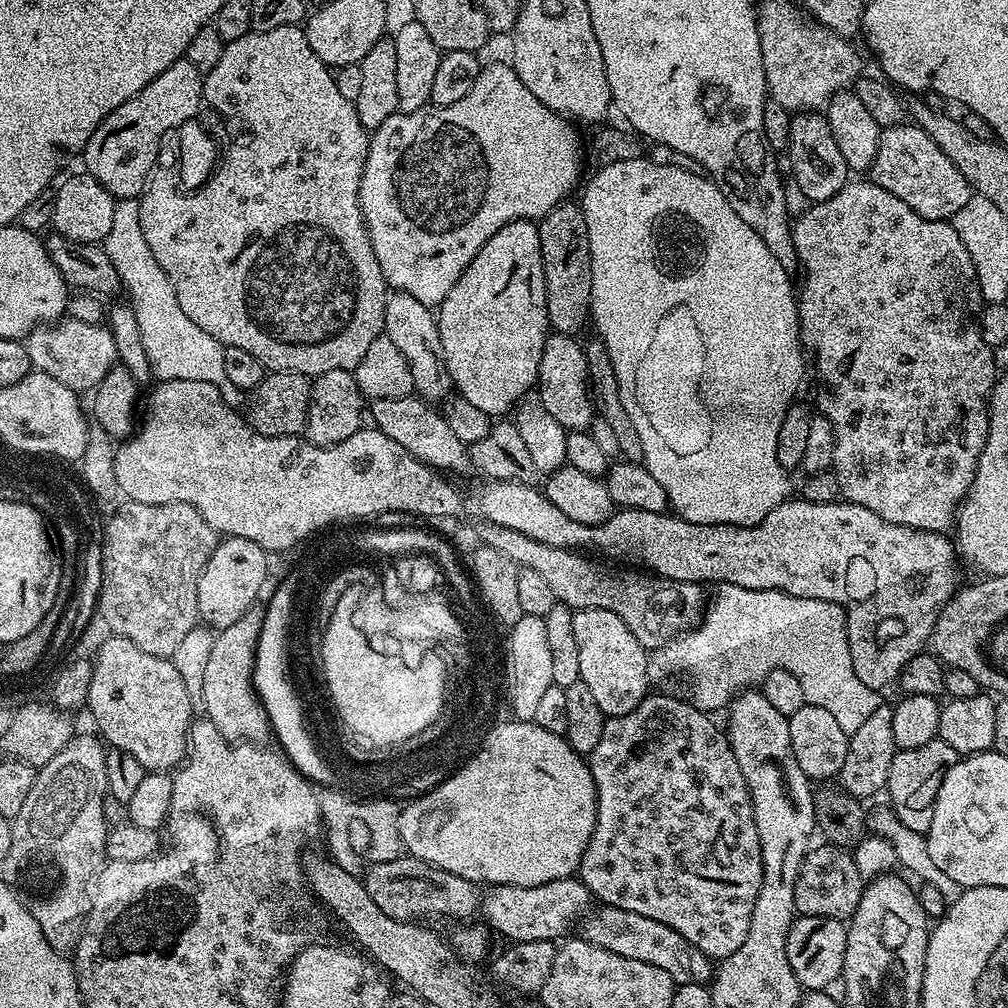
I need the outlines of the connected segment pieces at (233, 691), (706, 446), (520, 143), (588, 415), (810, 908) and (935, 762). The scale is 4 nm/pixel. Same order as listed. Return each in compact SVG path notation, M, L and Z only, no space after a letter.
M258 599L230 626L215 633L210 646L210 658L202 677L203 715L228 740L233 742L264 742L270 736L268 712L260 703L256 691L256 647L264 625L266 604Z
M641 158L614 162L600 168L597 176L589 182L582 207L590 238L591 319L594 321L594 328L596 324L600 331L597 332L599 339L604 341L610 354L622 406L626 406L626 414L630 414L630 422L634 422L638 430L644 451L642 463L650 470L650 474L654 474L654 478L658 478L662 490L666 490L671 511L695 524L761 524L770 510L774 510L790 496L788 476L776 457L776 443L780 440L788 407L800 384L802 340L798 335L798 296L797 293L792 293L792 284L788 281L791 280L790 274L781 266L778 258L770 254L759 233L736 212L736 205L726 195L725 189L707 175L696 172L687 172L672 164L655 164L652 160Z
M511 63L492 64L481 67L478 82L474 82L474 90L462 98L462 102L454 102L445 108L429 107L419 112L402 112L397 110L393 116L386 118L382 126L378 126L368 141L368 157L360 183L360 213L364 216L364 224L368 228L368 237L372 243L374 254L378 258L378 266L384 275L384 282L389 289L405 292L418 302L429 306L438 306L450 294L454 282L470 266L470 262L486 246L486 242L502 226L514 220L539 221L557 204L565 203L580 176L580 136L576 133L577 125L567 116L550 110L526 88L522 78L516 73Z
M550 334L544 339L542 346L538 395L546 410L550 410L554 418L558 418L565 430L587 429L594 419L584 344L578 341L576 336Z
M831 842L821 845L821 848L809 847L804 854L804 861L800 864L798 882L794 882L797 913L801 916L851 921L866 887L865 877L861 876L853 853L849 849L839 848Z
M939 738L926 742L926 746L902 748L897 751L890 762L886 796L892 799L888 800L903 826L923 834L930 830L932 805L936 802L938 790L946 774L961 758L960 753L954 750L954 746L950 746L950 742Z

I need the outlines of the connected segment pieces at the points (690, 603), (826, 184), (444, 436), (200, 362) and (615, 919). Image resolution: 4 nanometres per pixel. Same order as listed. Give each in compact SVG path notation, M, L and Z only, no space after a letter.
M478 518L474 522L472 530L481 545L506 554L518 566L537 571L549 583L557 601L573 611L602 609L617 614L647 651L659 649L677 634L689 631L703 617L706 596L704 600L705 589L701 584L682 583L632 568L610 572L604 565L571 549L550 547L488 520Z
M798 114L791 122L791 142L788 158L792 174L801 194L809 203L820 203L840 193L850 180L845 156L838 150L837 140L830 130L827 117L822 114Z
M415 394L403 396L402 398L382 398L381 400L371 401L370 420L379 432L386 434L386 438L394 438L394 442L398 442L398 446L402 446L402 450L406 450L413 458L427 464L429 468L443 470L448 474L469 470L469 445L463 444L459 438L455 436L454 430L450 430L443 411L437 410L437 412L435 412L432 408L435 407L433 407L429 401L421 400L420 397Z
M139 199L116 200L114 222L110 225L110 234L106 234L102 247L105 254L110 258L110 262L114 262L114 270L118 270L120 281L126 292L128 288L129 294L132 295L130 305L136 312L142 347L147 358L149 358L153 377L160 382L166 380L206 382L220 391L220 396L231 408L243 409L246 404L245 393L240 392L238 386L234 386L234 382L230 382L230 378L226 378L226 370L222 366L224 345L217 342L210 334L206 334L206 330L202 330L202 326L194 326L194 322L190 322L190 318L186 318L182 306L178 306L178 298L174 294L174 286L170 286L170 278L166 278L162 266L158 266L158 258L154 258L153 252L150 251L150 245L146 243L146 234L142 234Z
M600 904L593 907L579 924L579 939L602 950L610 950L610 954L622 954L622 958L634 958L638 962L658 966L658 970L666 970L666 974L670 974L673 985L689 982L707 985L713 979L714 964L710 957L693 948L690 941L678 934L678 930L670 930L670 926L654 922L654 918L645 918L642 914L634 914L630 910Z

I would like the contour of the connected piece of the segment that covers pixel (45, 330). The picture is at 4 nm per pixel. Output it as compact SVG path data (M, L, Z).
M64 318L55 326L37 328L27 336L26 343L33 369L50 374L50 378L62 382L67 388L95 389L111 368L118 364L114 338L107 327L99 324L90 325Z

